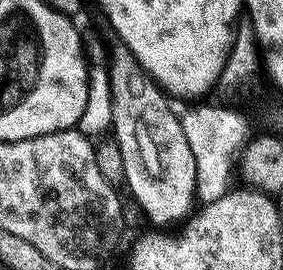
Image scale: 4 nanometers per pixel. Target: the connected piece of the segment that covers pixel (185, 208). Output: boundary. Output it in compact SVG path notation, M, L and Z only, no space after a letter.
M120 44L111 51L110 61L106 69L109 78L109 90L112 93L113 118L111 129L114 131L114 141L121 150L122 142L130 140L136 144L138 160L125 164L126 190L136 197L138 205L144 209L153 227L168 228L171 222L183 223L193 213L196 196L196 165L194 152L190 152L190 144L186 141L186 132L182 132L181 115L172 111L169 95L165 93L159 82L155 82L147 70L143 70L140 61Z

